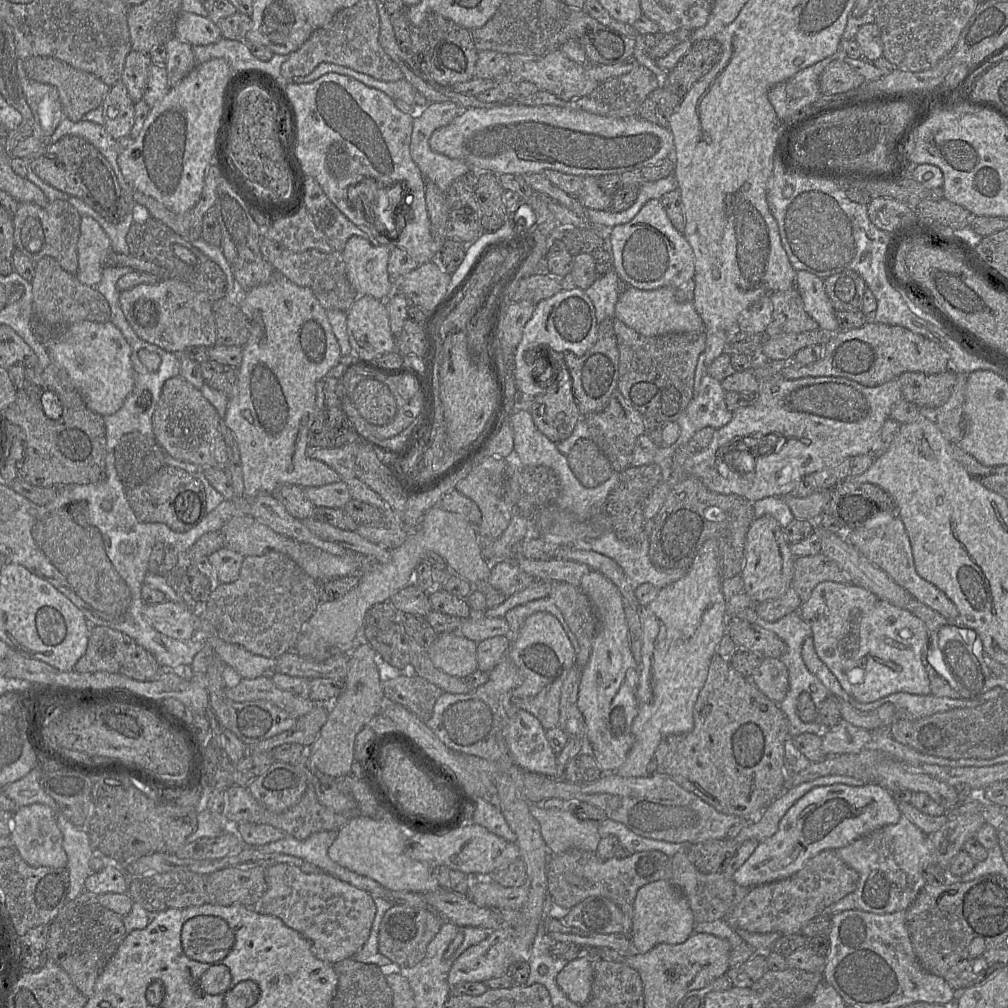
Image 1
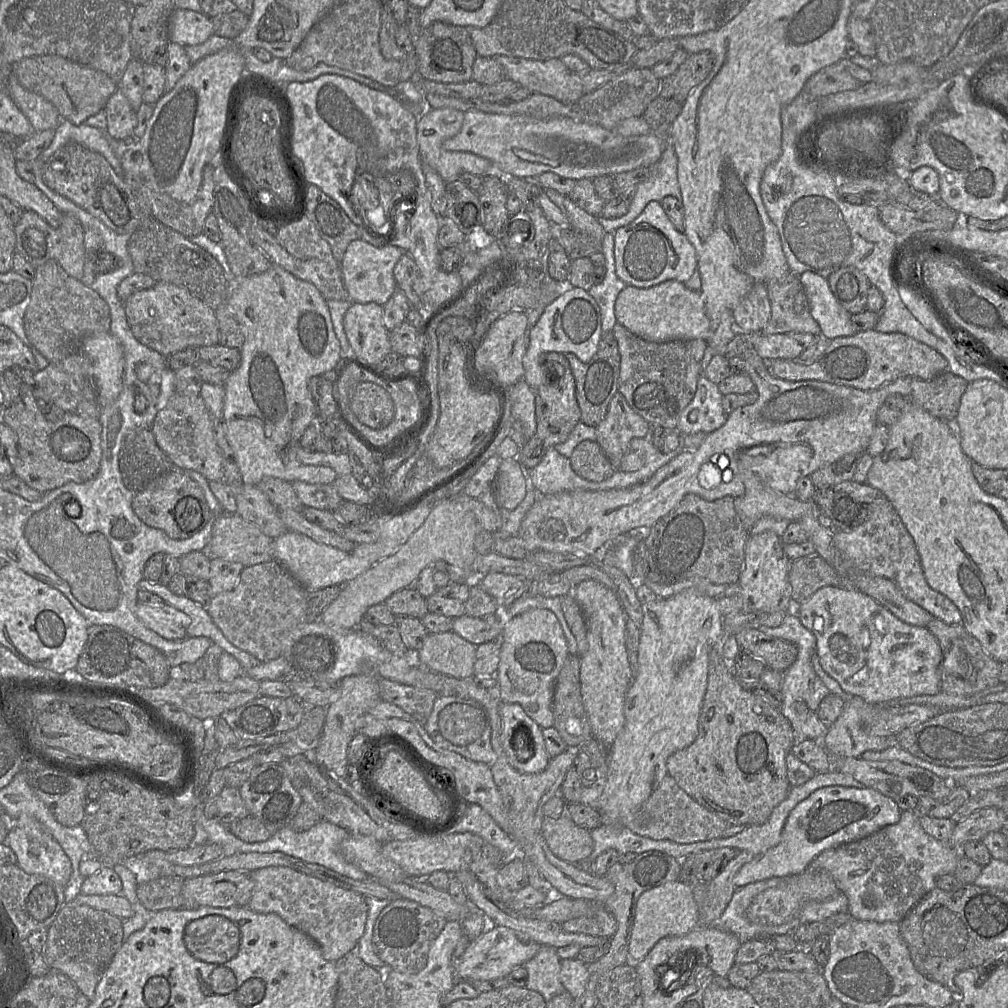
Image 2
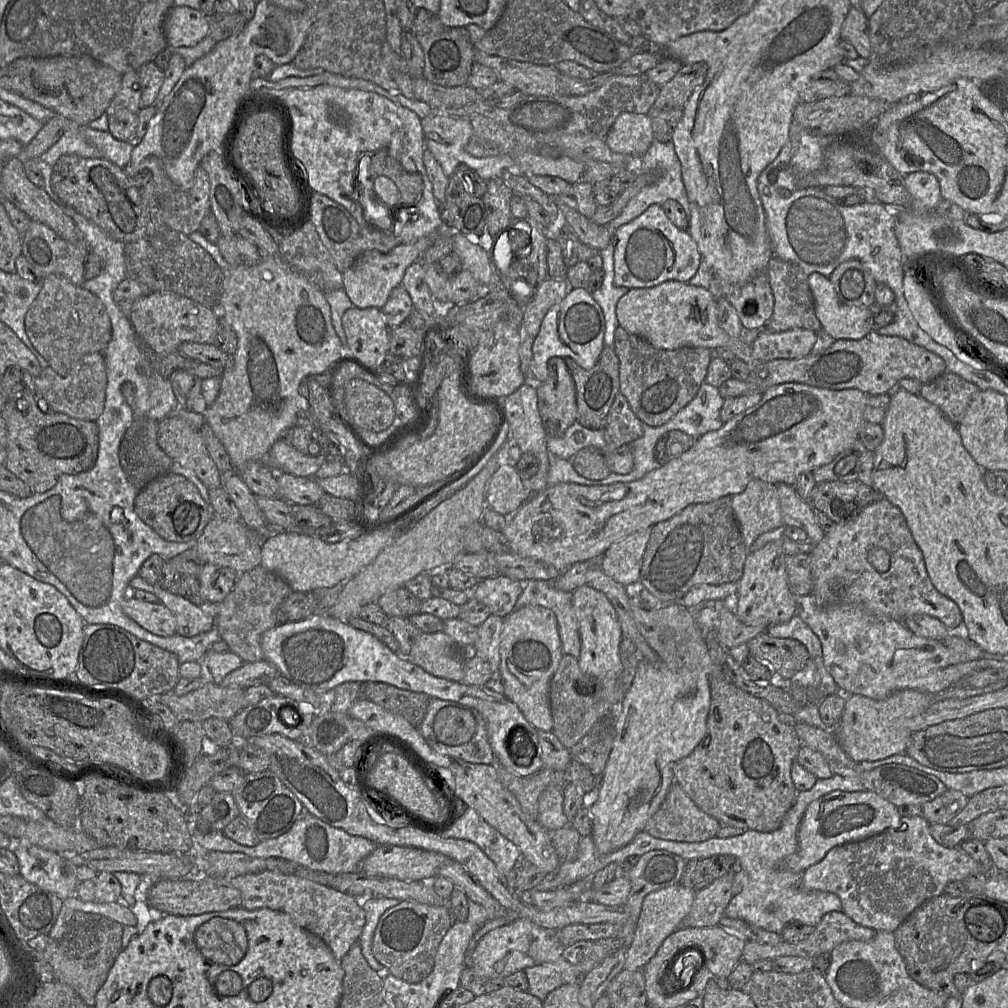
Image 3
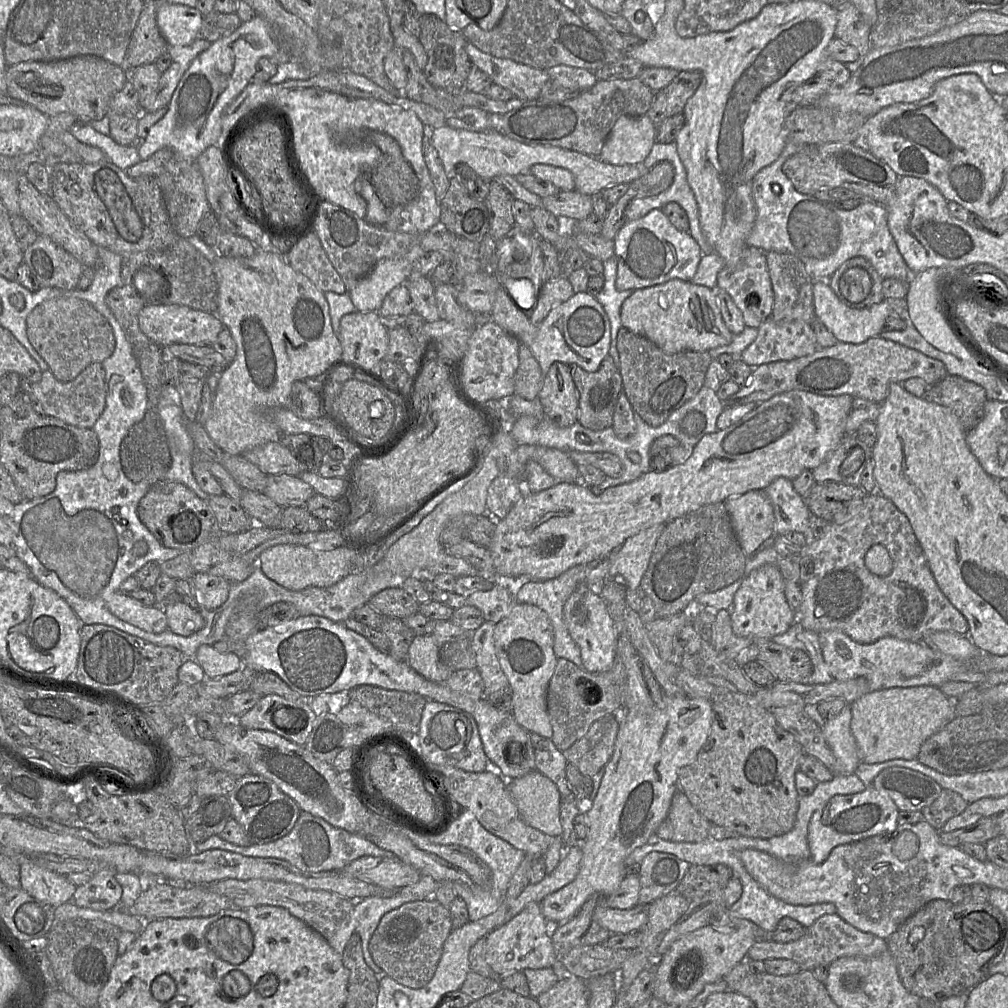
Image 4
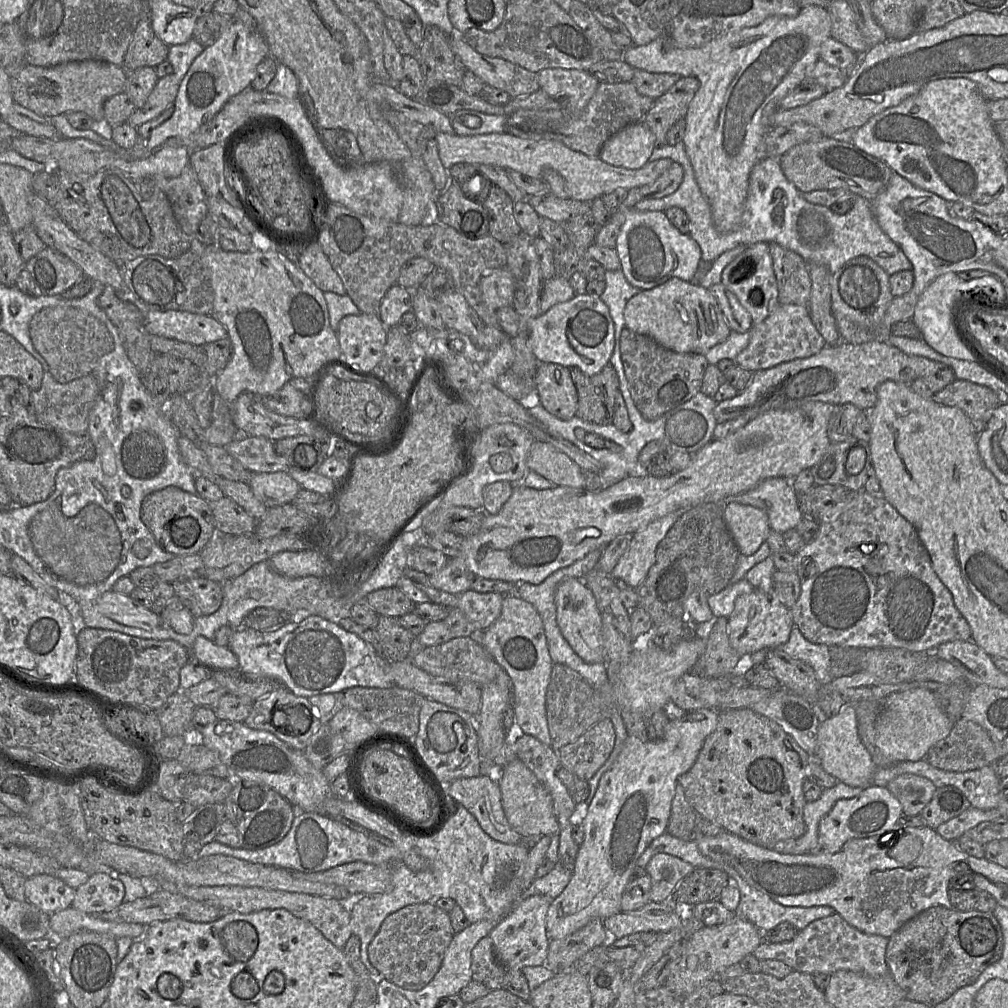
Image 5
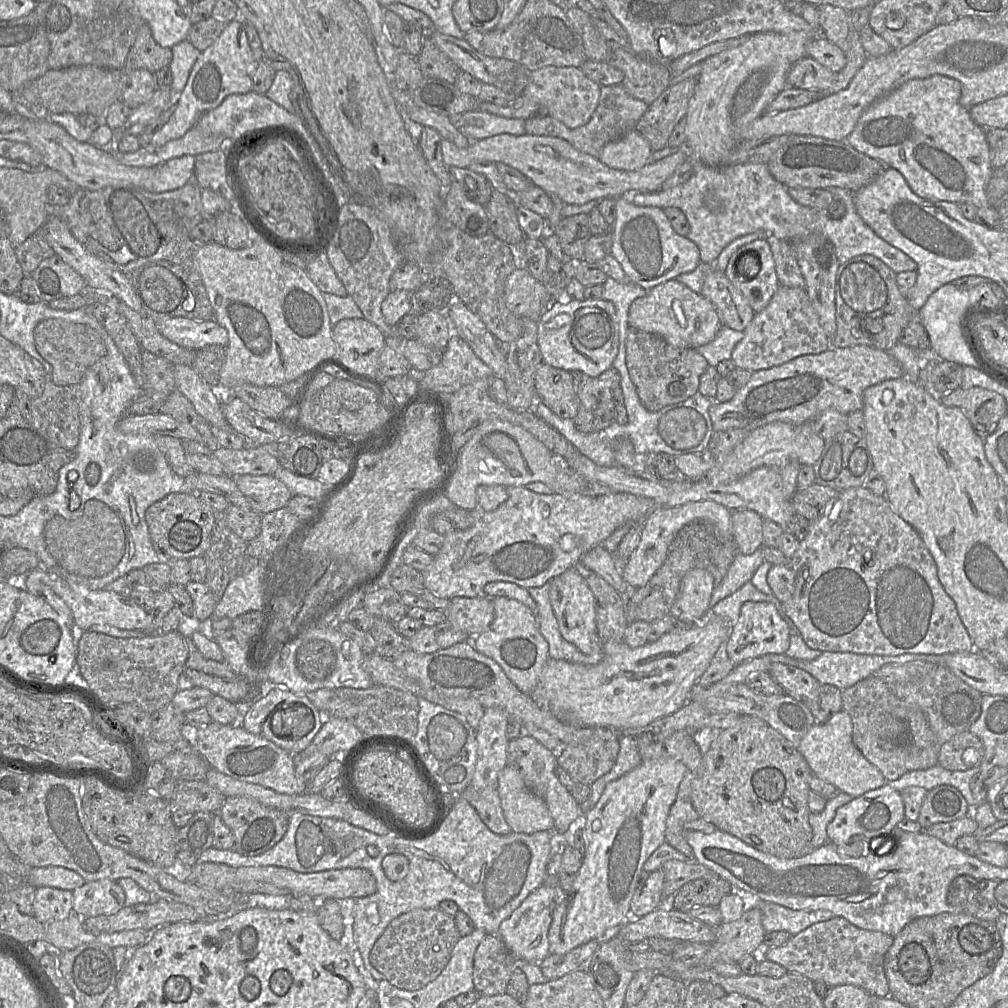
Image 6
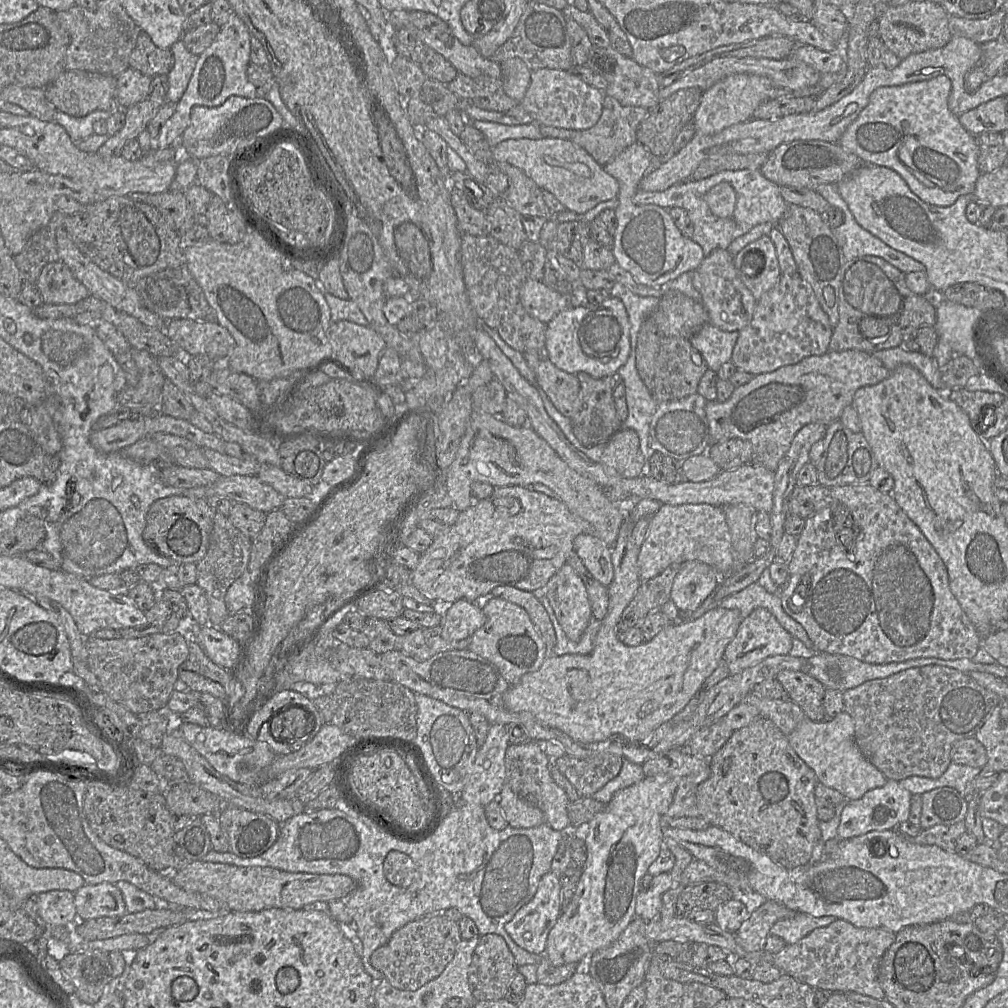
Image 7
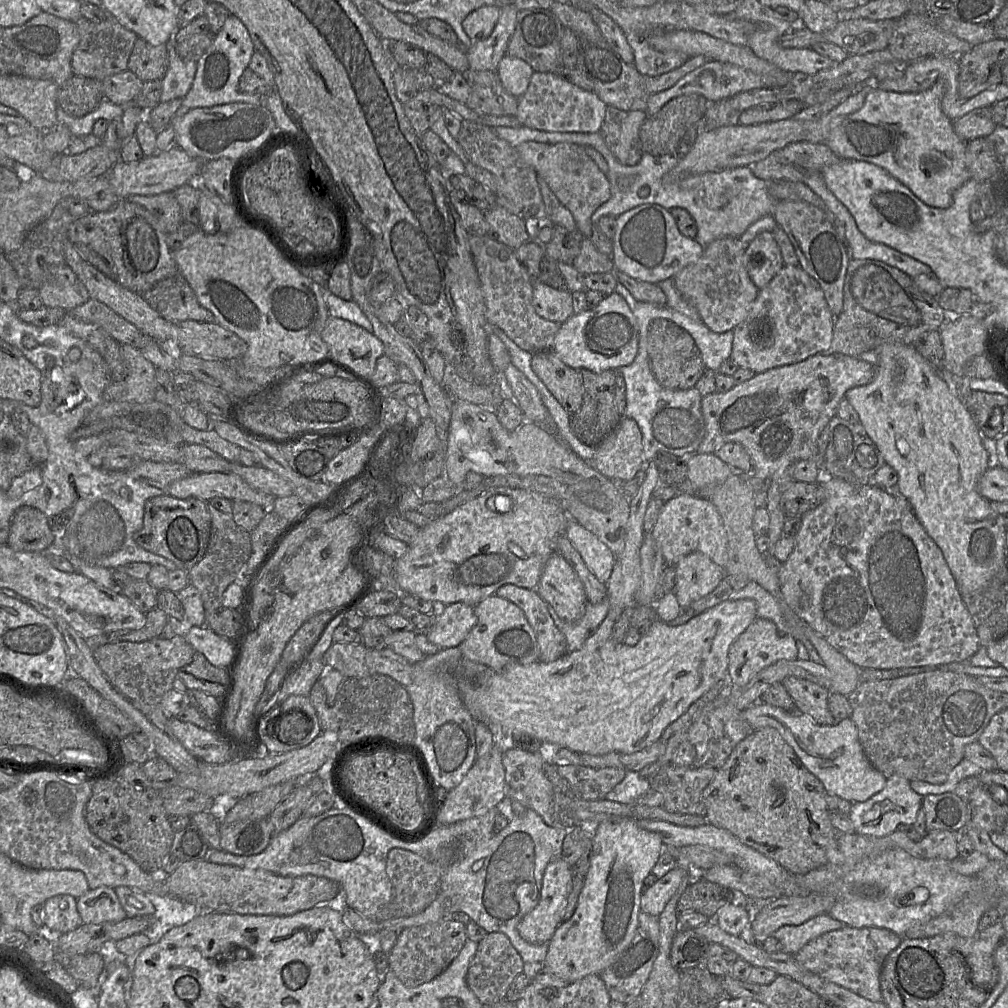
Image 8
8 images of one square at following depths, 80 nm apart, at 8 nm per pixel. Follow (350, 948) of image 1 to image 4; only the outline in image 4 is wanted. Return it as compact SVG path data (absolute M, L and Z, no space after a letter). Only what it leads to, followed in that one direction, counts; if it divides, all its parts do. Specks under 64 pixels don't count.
M225 879L207 885L217 894L228 897L237 908L248 908L261 905L285 908L291 915L302 920L318 932L332 947L342 954L352 934L356 933L354 904L351 900L325 890L311 890L299 884L282 881Z

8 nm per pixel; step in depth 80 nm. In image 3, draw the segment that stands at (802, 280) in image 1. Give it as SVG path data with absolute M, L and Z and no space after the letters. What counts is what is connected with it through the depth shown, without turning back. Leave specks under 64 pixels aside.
M819 273L808 275L808 284L815 316L821 328L834 340L859 340L872 331L876 305L866 308L844 304L829 278Z

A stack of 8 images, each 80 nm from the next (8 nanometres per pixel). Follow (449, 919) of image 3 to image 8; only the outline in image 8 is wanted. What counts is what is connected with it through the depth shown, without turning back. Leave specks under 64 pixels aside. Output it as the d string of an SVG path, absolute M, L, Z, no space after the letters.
M441 920L403 929L388 954L389 970L409 988L427 983L440 975L458 956L468 940L466 926L453 920Z

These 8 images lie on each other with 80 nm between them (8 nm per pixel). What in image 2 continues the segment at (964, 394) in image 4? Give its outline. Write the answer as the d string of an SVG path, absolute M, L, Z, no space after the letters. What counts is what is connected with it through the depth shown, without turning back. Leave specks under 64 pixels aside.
M948 369L930 380L912 378L909 400L934 417L953 422L968 383Z

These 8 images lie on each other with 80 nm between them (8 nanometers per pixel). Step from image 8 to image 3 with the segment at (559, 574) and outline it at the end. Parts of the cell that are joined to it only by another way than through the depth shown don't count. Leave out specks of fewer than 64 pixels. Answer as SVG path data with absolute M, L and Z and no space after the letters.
M588 584L572 592L573 609L578 623L581 651L579 667L584 674L602 679L616 679L622 670L620 644L623 638L616 610L604 593Z

